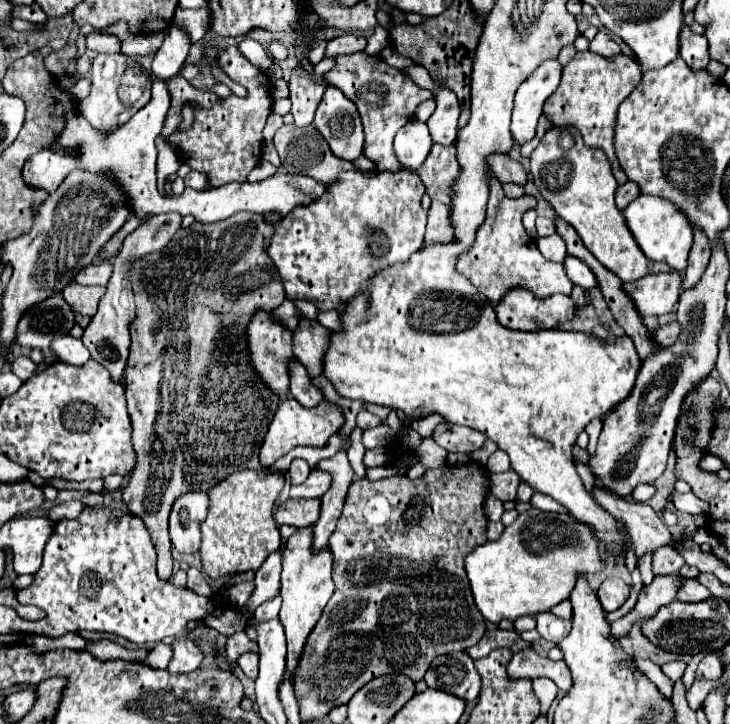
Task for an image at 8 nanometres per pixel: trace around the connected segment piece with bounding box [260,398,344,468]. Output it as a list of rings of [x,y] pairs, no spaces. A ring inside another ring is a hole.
[[[284,398],[284,400],[280,400],[280,406],[268,426],[268,434],[264,436],[264,442],[260,448],[260,464],[264,468],[272,466],[280,456],[284,456],[286,452],[290,452],[296,446],[324,446],[326,440],[334,432],[338,432],[342,424],[344,424],[342,412],[326,400],[322,400],[314,408],[304,408],[294,398]]]

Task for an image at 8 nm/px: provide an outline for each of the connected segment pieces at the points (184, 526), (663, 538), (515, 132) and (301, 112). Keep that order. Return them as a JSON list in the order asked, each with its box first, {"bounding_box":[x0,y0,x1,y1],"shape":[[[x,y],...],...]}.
[{"bounding_box":[170,492,208,554],"shape":[[[188,492],[176,498],[170,514],[170,540],[178,552],[192,554],[200,548],[200,524],[208,514],[208,496]]]},{"bounding_box":[594,486,676,556],"shape":[[[594,486],[594,500],[600,506],[604,506],[606,512],[610,512],[614,518],[620,518],[628,526],[628,534],[636,550],[636,556],[666,544],[676,544],[666,524],[648,504],[628,502],[618,494],[604,490],[602,486]]]},{"bounding_box":[512,60,562,146],"shape":[[[546,60],[530,78],[522,82],[514,98],[512,112],[512,138],[518,146],[530,142],[536,134],[536,124],[542,114],[546,98],[558,88],[562,66],[558,60]]]},{"bounding_box":[290,74,326,126],"shape":[[[292,74],[290,76],[290,100],[292,100],[292,116],[296,126],[308,126],[314,120],[316,106],[322,100],[326,90],[324,80],[312,80],[306,76]]]}]

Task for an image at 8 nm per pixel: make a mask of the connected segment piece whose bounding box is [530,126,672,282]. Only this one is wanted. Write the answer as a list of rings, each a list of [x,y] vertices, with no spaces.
[[[552,126],[530,156],[530,180],[538,188],[540,196],[550,202],[554,212],[578,232],[584,246],[596,256],[596,260],[600,260],[622,282],[632,282],[648,274],[672,270],[668,264],[648,262],[642,250],[638,250],[636,240],[632,238],[626,220],[622,218],[622,212],[614,204],[618,182],[612,176],[606,154],[602,150],[584,146],[580,132],[574,134],[576,146],[570,152],[562,152],[558,148],[558,134],[560,128]]]

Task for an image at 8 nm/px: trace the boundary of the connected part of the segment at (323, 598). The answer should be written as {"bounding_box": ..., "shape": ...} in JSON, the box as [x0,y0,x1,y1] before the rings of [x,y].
{"bounding_box":[280,526,334,678],"shape":[[[312,526],[298,528],[284,546],[284,562],[282,562],[282,608],[280,608],[280,622],[286,630],[288,640],[288,664],[286,664],[286,678],[292,678],[292,670],[298,664],[298,656],[302,652],[302,646],[312,632],[312,626],[318,622],[324,606],[334,594],[334,582],[332,582],[332,552],[326,546],[324,550],[312,548]]]}

